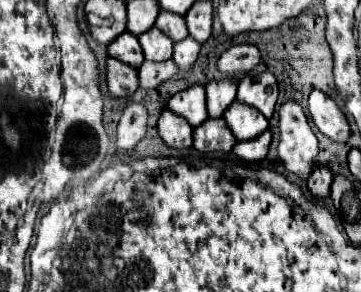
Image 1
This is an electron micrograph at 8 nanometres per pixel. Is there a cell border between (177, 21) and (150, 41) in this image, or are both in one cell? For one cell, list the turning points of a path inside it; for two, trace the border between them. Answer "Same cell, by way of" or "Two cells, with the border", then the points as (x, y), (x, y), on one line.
Two cells, with the border (154, 27), (158, 28), (158, 31), (161, 31), (162, 35), (168, 36), (174, 43)

